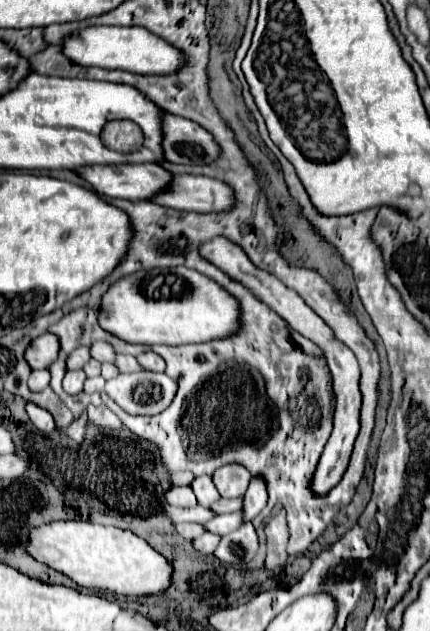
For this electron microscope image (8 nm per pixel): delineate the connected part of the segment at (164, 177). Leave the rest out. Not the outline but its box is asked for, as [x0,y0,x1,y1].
[76,165,174,199]

